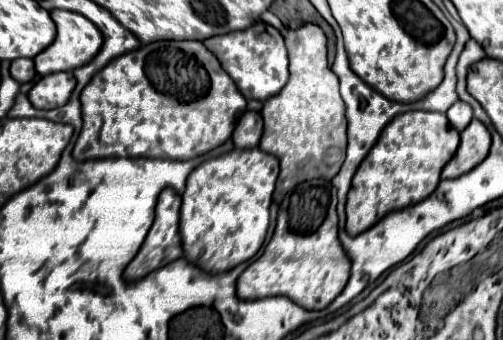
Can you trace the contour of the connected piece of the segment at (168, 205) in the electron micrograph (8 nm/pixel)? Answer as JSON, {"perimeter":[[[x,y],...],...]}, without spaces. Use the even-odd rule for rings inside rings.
{"perimeter":[[[164,189],[158,197],[156,203],[156,219],[146,235],[146,241],[142,243],[138,255],[130,261],[130,265],[124,271],[124,279],[126,281],[138,281],[142,277],[146,277],[148,273],[176,261],[182,257],[182,245],[180,245],[180,235],[178,235],[178,219],[180,219],[180,195],[176,195],[172,189]]]}

